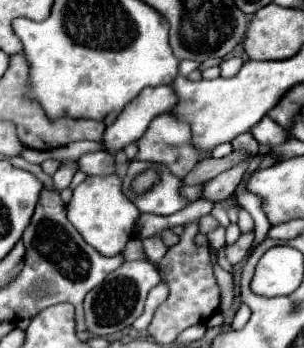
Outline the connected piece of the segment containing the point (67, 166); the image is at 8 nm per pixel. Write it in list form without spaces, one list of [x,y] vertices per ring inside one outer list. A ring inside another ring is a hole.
[[[67,161],[67,163],[61,163],[61,169],[53,175],[53,185],[57,191],[63,191],[69,187],[71,179],[73,179],[73,173],[77,171],[77,163],[75,161]]]

